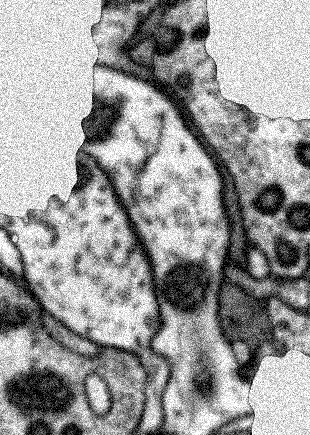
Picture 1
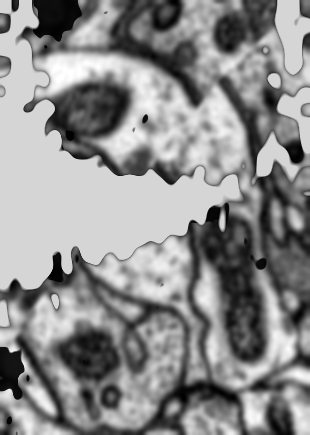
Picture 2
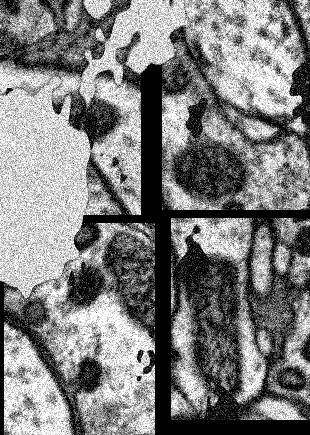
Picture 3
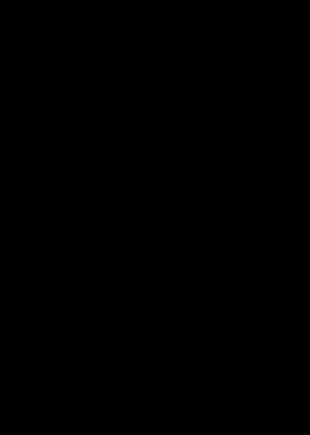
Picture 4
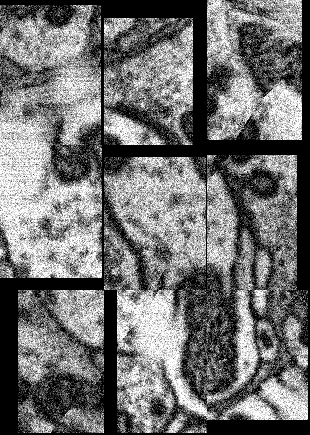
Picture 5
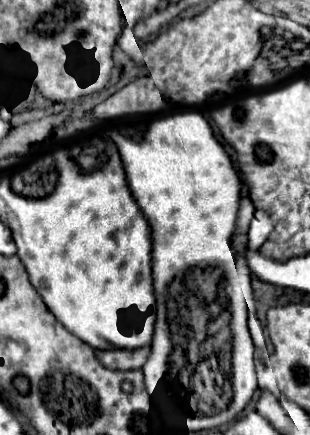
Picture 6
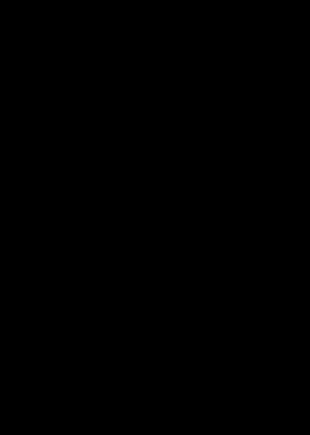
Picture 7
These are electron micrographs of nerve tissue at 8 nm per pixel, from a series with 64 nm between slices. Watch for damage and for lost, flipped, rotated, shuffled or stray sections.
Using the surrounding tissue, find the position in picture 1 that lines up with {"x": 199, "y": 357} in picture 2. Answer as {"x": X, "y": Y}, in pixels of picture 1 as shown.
{"x": 157, "y": 407}

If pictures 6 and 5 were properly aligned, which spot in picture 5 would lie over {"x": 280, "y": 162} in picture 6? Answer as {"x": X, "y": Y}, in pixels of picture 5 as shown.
{"x": 280, "y": 192}

